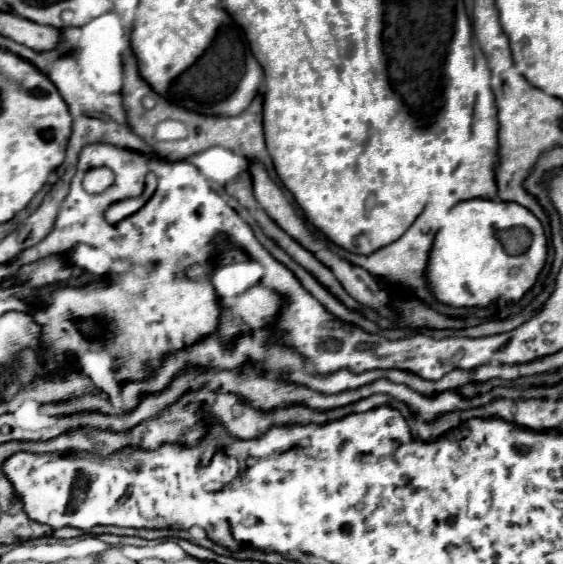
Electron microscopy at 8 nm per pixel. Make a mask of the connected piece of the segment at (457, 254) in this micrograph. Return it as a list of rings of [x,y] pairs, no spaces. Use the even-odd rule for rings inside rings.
[[[467,199],[459,201],[449,213],[443,227],[435,233],[425,279],[435,299],[449,307],[487,307],[491,303],[519,303],[533,289],[539,273],[547,263],[547,235],[541,221],[523,205],[501,199]],[[509,229],[529,233],[527,245],[509,247],[501,237]]]

